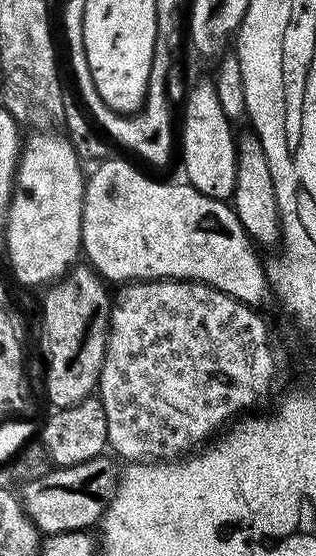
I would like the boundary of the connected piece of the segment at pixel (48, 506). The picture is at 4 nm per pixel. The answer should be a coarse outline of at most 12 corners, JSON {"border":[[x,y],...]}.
{"border":[[103,455],[21,486],[39,533],[89,530],[118,490]]}

